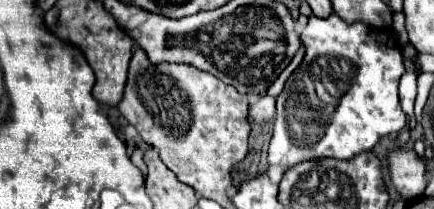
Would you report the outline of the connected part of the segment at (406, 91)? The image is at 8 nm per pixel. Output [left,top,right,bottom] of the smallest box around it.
[399,57,417,129]

